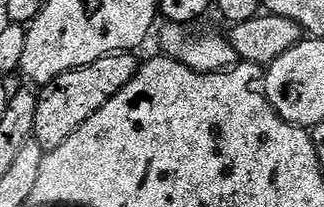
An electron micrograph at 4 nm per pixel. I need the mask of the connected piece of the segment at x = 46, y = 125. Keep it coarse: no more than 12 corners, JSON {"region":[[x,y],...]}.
{"region":[[131,53],[38,92],[33,139],[57,149],[139,72]]}

